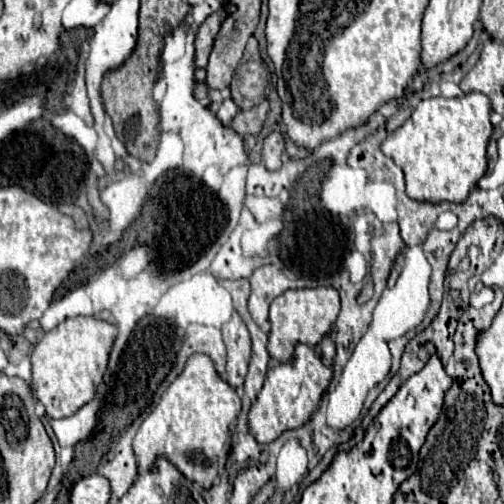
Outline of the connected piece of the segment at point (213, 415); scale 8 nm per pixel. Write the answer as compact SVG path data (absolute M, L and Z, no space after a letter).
M191 355L185 371L169 385L159 405L139 427L133 451L139 471L153 469L157 457L169 457L177 471L189 477L199 489L211 489L225 467L233 447L231 425L241 413L241 399L235 389L219 377L213 361L207 355Z

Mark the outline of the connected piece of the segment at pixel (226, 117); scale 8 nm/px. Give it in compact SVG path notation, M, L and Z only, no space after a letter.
M225 99L217 111L217 117L223 121L223 125L231 125L233 117L239 113L241 109L237 107L237 103L233 99Z

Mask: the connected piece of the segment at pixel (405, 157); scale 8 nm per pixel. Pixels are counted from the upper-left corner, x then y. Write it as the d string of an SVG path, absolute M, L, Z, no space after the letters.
M483 93L421 101L405 125L381 145L381 151L403 169L407 195L415 201L465 203L487 173L487 143L493 133L489 115L491 105Z

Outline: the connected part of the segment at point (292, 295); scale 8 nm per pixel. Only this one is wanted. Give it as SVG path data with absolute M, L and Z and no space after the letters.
M317 287L317 289L293 289L275 297L269 309L269 343L267 351L275 361L289 361L293 357L293 349L297 343L305 343L309 347L317 347L323 337L331 331L333 323L339 315L339 293L333 287Z

